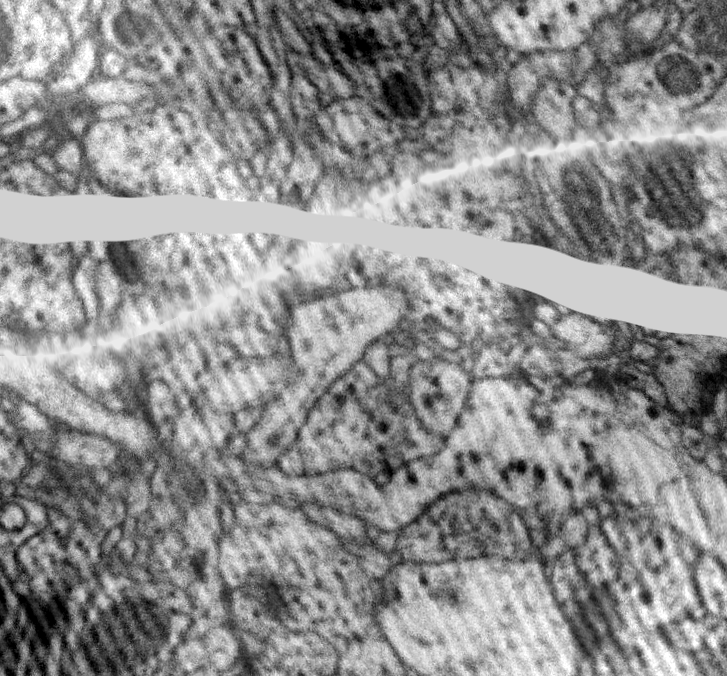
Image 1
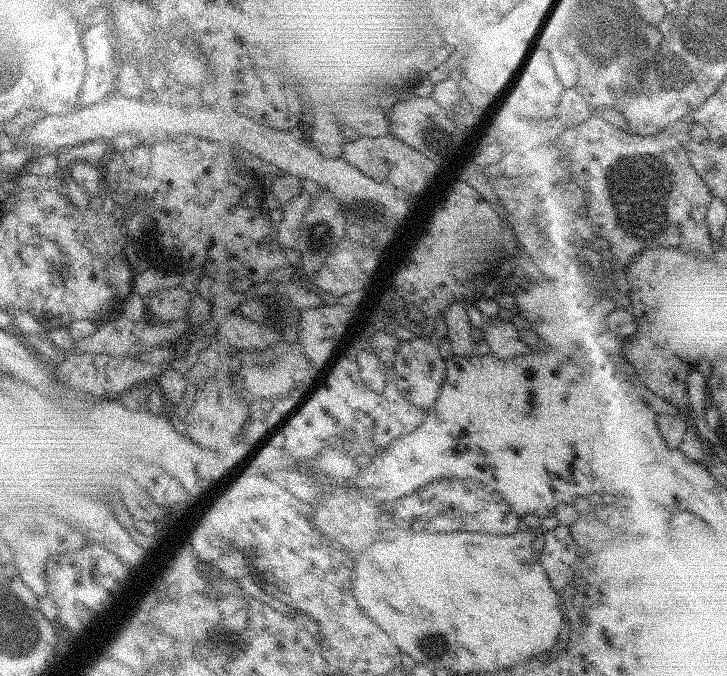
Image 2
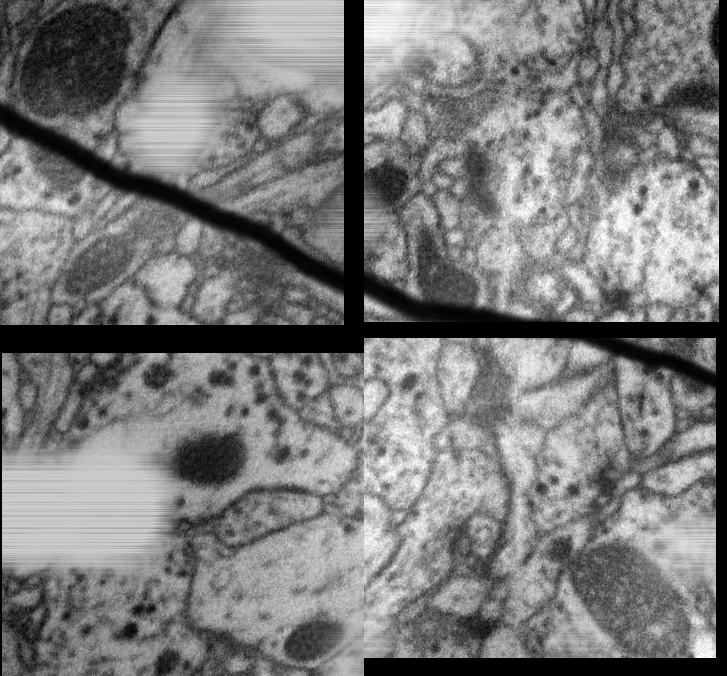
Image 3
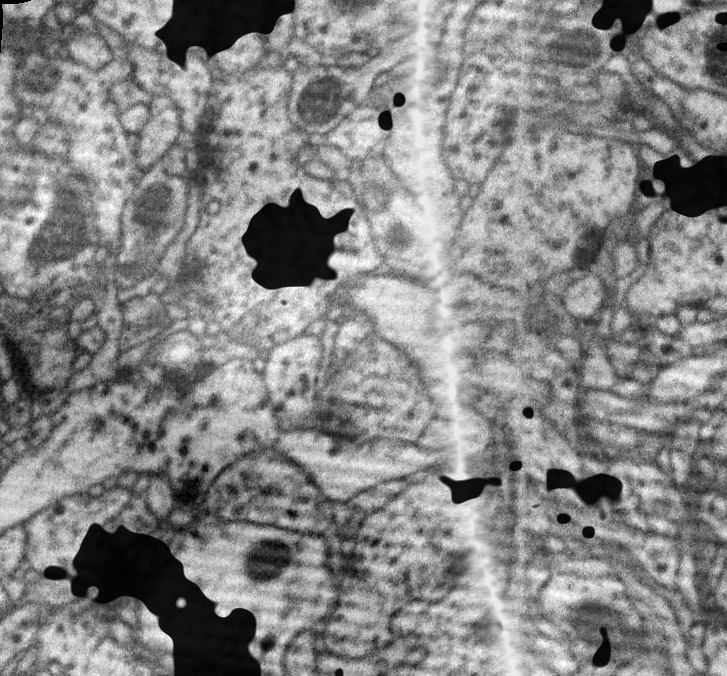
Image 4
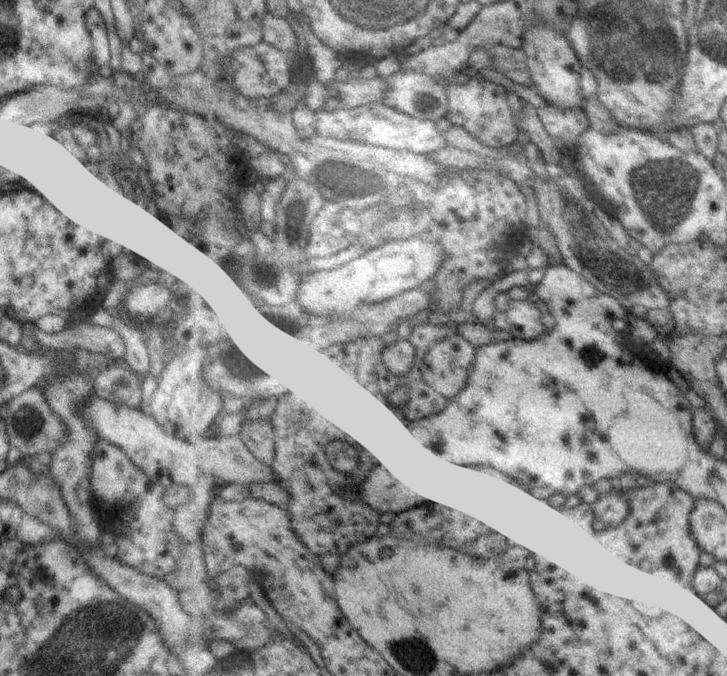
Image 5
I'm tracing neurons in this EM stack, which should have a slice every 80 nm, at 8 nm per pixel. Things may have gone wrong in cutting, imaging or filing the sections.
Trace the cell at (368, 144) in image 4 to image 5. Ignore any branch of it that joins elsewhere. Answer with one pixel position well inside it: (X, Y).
(377, 124)

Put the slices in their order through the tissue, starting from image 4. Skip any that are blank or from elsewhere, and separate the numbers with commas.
4, 1, 2, 5, 3

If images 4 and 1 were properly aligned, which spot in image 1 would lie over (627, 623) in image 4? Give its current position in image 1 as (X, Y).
(106, 630)

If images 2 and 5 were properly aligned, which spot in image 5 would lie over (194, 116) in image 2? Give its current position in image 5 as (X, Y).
(182, 94)

